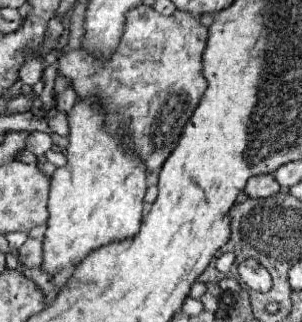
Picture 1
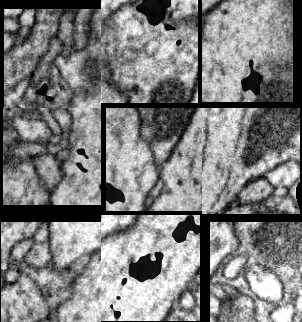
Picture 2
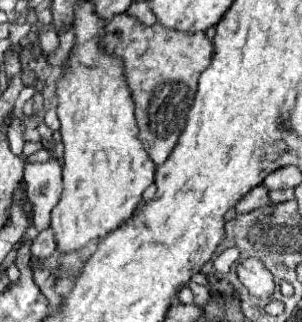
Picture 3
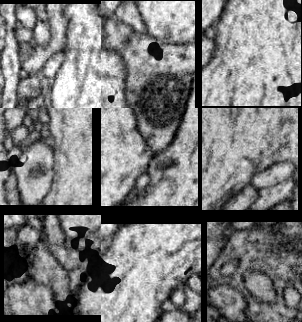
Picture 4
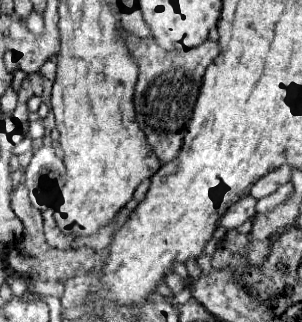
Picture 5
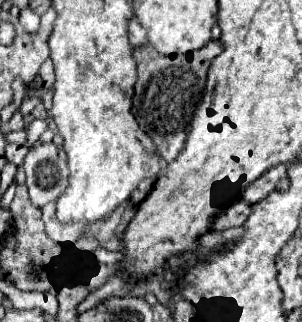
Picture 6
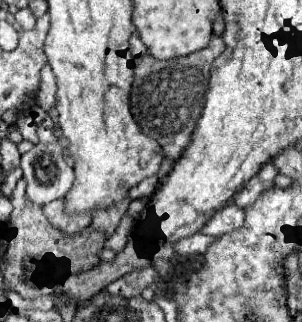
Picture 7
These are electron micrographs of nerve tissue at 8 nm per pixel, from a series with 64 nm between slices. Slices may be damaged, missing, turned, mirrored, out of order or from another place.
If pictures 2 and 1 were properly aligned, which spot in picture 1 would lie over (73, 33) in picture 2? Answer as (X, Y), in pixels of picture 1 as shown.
(70, 24)

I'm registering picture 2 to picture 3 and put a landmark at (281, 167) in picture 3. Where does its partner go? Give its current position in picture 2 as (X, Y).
(278, 166)

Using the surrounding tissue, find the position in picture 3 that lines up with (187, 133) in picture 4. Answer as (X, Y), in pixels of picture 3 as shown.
(191, 143)

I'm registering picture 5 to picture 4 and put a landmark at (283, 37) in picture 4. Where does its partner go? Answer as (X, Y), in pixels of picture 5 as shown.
(284, 39)

